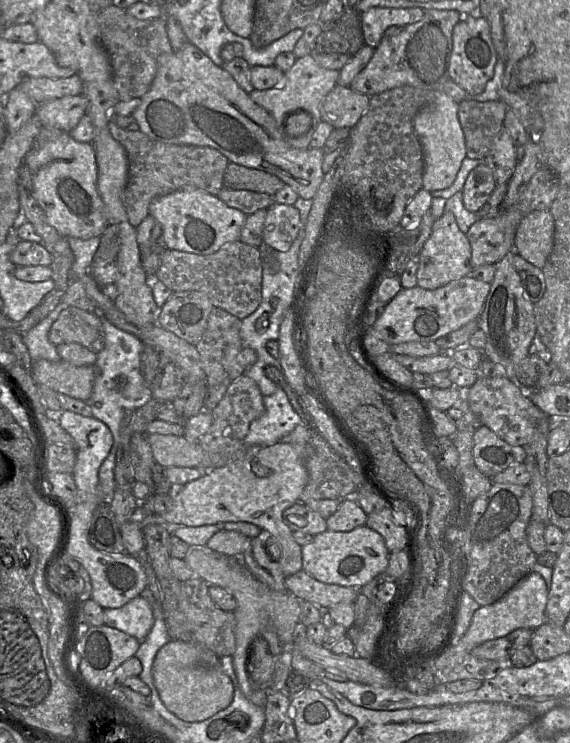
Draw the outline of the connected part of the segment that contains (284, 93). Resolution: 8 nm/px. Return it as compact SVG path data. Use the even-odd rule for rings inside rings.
M308 54L296 59L294 65L285 72L284 79L279 86L266 90L254 89L248 94L255 103L265 108L273 116L279 132L287 144L295 148L306 149L310 147L312 135L322 121L320 104L325 96L337 85L339 74L340 71L338 70L320 66L312 54ZM298 110L308 111L312 116L312 124L304 135L291 137L285 132L284 122L289 114Z

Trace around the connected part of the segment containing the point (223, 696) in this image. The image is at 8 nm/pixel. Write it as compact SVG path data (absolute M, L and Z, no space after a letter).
M170 640L169 642L167 642L164 646L162 646L159 649L159 651L157 652L155 659L153 661L153 665L152 665L153 682L154 682L154 685L157 689L157 691L158 691L158 694L159 694L161 701L163 702L165 707L171 713L173 713L178 718L180 718L181 720L186 721L186 722L200 722L200 721L206 720L208 718L211 718L213 715L215 715L219 711L227 708L231 704L231 702L233 701L233 697L234 697L233 683L232 683L231 679L229 678L229 676L227 676L221 670L220 658L219 658L219 665L218 666L201 666L201 665L199 665L199 654L200 654L200 650L202 648L207 648L207 647L200 645L198 643L190 643L190 642L185 642L185 641L181 641L181 640Z

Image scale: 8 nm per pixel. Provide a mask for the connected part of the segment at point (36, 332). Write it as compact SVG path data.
M59 302L44 319L27 332L22 333L23 342L28 349L32 362L40 359L49 361L59 361L61 359L56 351L56 346L49 341L48 334L52 324L64 308L66 308L65 304Z

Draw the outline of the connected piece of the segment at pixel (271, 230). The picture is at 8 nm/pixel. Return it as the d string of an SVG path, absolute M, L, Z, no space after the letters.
M274 202L269 206L263 227L263 242L281 252L290 249L300 229L300 212L294 205Z

